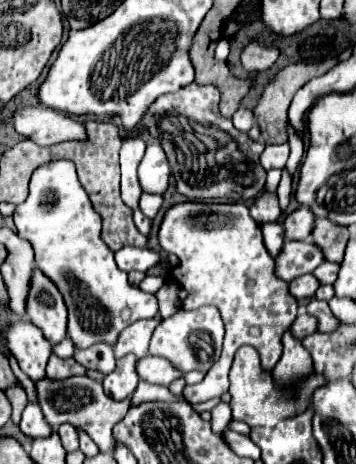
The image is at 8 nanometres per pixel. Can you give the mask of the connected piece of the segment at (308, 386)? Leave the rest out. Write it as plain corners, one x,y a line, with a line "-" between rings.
240,347
240,351
234,357
234,365
230,369
230,407
232,407
232,417
236,421
244,421
250,427
274,427
276,423
280,423
280,419
288,419
288,417
296,417
300,413
304,413
310,407
310,399
312,393
322,387
324,383
328,383
326,377
312,373
308,379
300,381
298,385
286,389
286,387
278,387
272,379
270,371
264,371
260,365
260,355
254,347

